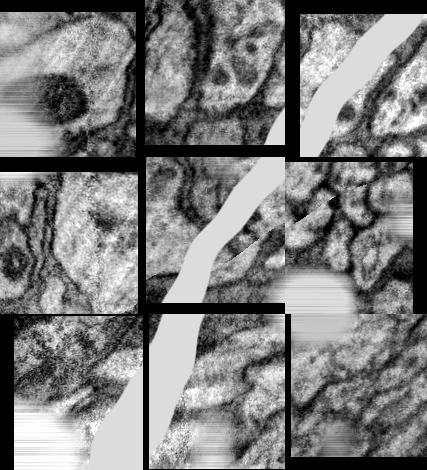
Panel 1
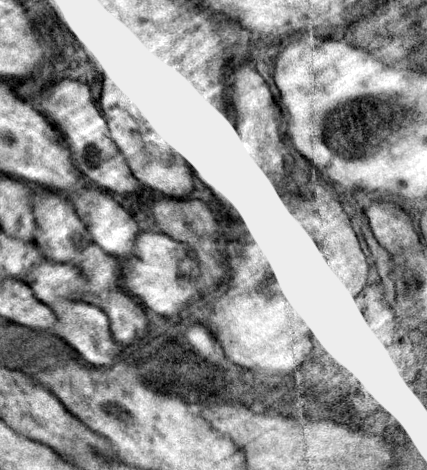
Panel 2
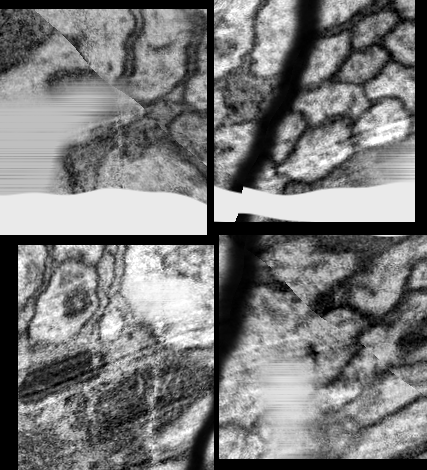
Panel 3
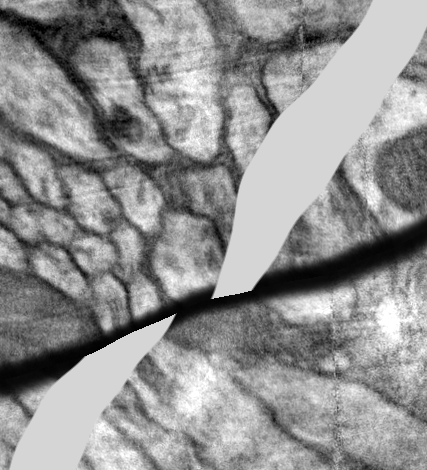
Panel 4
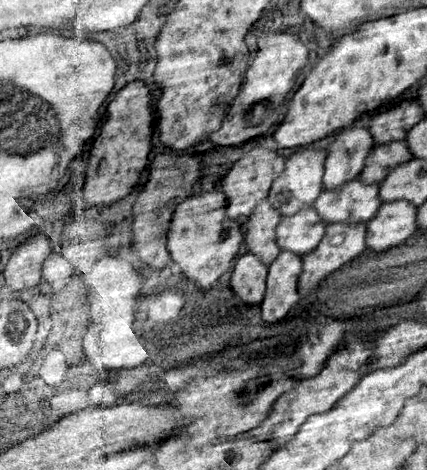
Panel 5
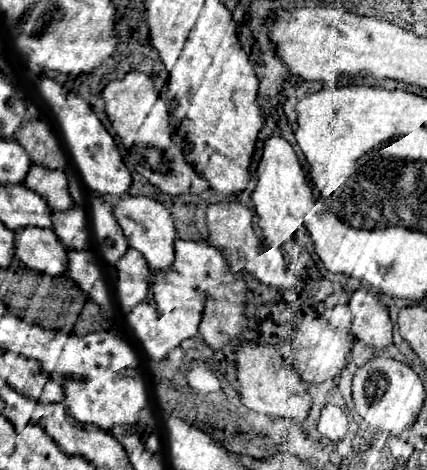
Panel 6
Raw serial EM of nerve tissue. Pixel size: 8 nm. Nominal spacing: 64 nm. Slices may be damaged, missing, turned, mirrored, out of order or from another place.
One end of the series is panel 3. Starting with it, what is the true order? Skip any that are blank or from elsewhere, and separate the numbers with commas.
3, 1, 2, 4, 5, 6

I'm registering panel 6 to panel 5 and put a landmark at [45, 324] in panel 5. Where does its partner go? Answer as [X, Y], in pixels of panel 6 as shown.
[347, 371]

